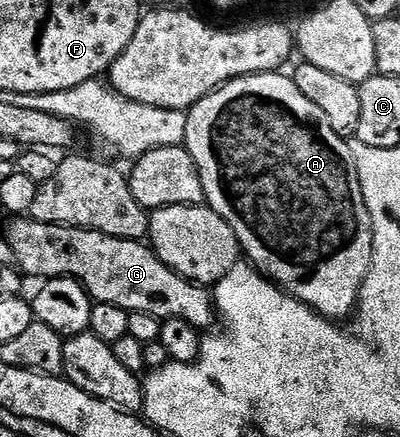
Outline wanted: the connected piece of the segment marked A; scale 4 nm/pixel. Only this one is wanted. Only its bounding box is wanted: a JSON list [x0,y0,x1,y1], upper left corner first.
[185,73,376,321]

